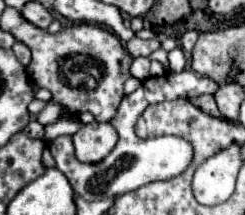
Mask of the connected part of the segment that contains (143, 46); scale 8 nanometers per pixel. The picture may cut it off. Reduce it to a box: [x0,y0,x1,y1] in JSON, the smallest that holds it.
[127,36,159,58]

